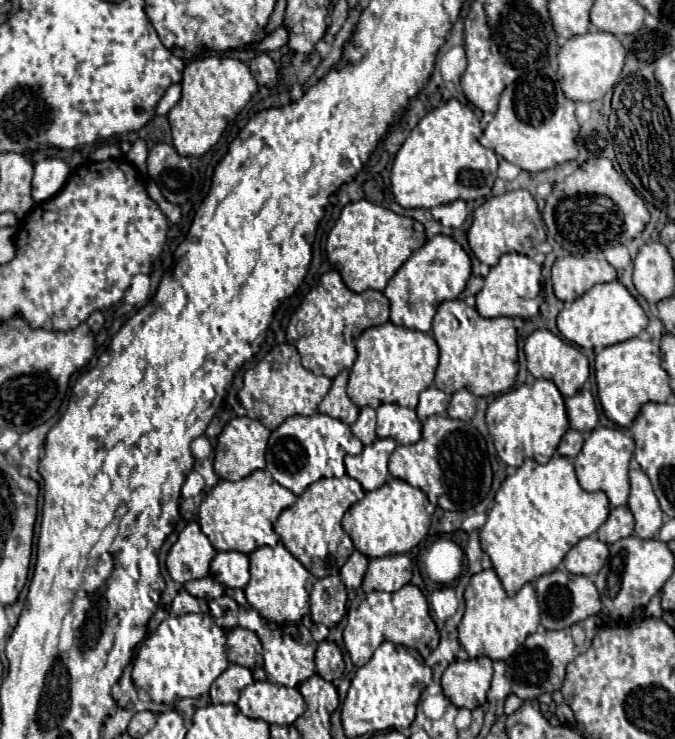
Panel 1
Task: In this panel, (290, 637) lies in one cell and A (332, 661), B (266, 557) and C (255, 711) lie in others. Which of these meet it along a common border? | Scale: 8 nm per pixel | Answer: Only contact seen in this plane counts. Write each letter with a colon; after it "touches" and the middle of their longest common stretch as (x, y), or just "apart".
A: touches (313, 658)
B: touches (288, 623)
C: touches (281, 684)

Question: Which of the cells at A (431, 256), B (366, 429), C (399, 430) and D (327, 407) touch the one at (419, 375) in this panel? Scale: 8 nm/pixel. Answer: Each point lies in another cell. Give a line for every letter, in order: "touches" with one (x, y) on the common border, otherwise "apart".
A: touches (408, 328)
B: touches (368, 406)
C: touches (396, 404)
D: touches (347, 394)

